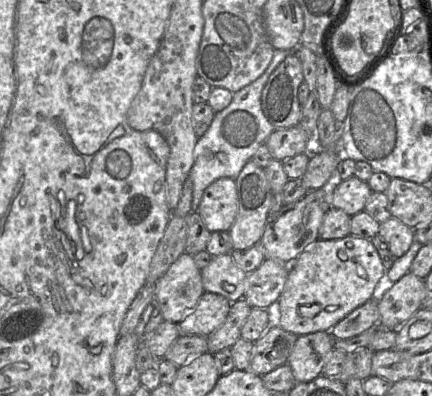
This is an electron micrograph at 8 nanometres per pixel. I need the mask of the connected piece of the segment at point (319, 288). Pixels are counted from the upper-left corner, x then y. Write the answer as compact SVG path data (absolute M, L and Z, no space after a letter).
M349 234L341 239L317 239L307 245L289 265L288 278L275 307L275 322L296 336L330 330L345 316L376 297L379 280L384 274L381 258L370 239Z

